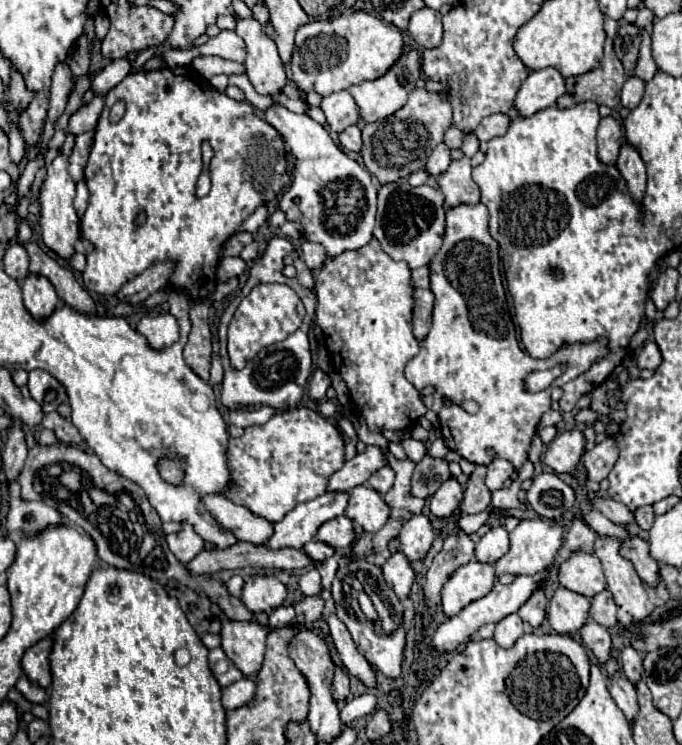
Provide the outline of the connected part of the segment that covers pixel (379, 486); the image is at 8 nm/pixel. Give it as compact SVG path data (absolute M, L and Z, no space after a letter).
M390 466L380 468L376 474L372 474L372 478L368 480L368 486L372 486L380 494L386 494L394 486L394 470Z

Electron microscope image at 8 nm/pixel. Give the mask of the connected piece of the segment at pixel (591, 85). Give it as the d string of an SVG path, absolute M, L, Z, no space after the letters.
M612 40L606 42L606 52L602 58L604 66L598 66L592 72L566 78L566 94L558 98L560 108L574 106L576 102L592 100L596 104L606 104L608 108L614 108L620 104L620 90L626 82L626 70L622 62L616 58Z

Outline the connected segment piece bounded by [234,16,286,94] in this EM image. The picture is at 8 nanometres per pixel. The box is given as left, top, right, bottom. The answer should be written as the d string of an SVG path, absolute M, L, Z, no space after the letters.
M238 18L236 30L246 42L246 74L258 94L276 94L286 84L284 64L278 56L276 42L264 34L264 26L256 18Z

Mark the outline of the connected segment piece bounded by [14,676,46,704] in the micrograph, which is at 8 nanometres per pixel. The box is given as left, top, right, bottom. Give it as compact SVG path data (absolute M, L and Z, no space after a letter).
M22 676L22 678L16 682L14 688L16 688L28 702L32 702L32 704L44 704L44 702L46 702L46 690L40 688L40 686L34 686L26 676Z

